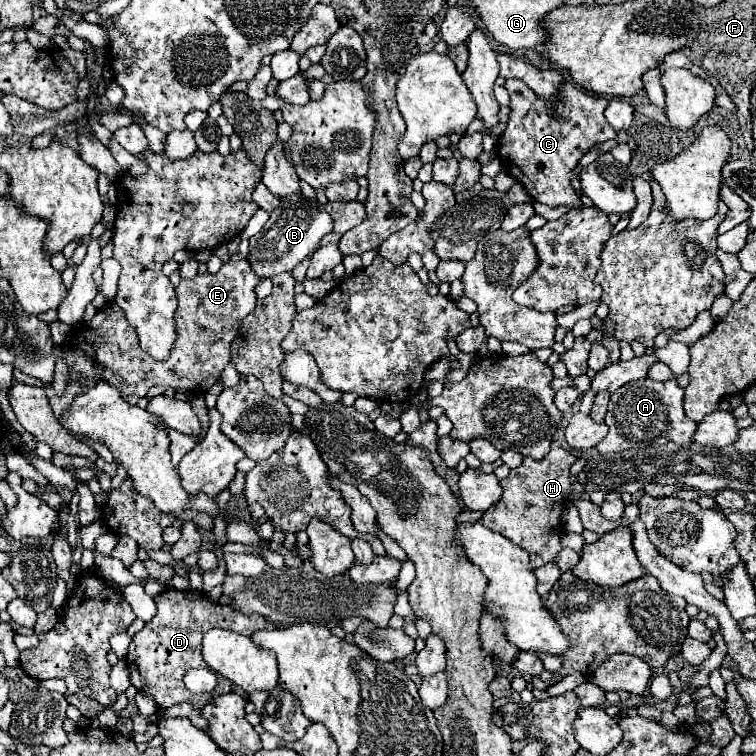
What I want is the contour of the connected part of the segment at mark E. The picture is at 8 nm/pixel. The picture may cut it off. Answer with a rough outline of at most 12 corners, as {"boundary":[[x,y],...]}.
{"boundary":[[251,264],[177,286],[177,340],[143,352],[115,302],[71,344],[129,404],[153,386],[207,392],[255,308]]}

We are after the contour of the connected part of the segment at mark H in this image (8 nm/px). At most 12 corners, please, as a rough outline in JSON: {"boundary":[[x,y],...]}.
{"boundary":[[551,442],[501,480],[483,524],[539,568],[575,502],[571,450]]}

